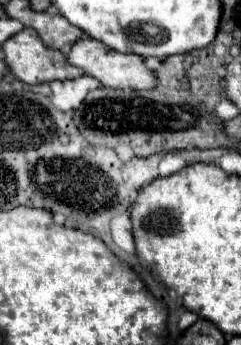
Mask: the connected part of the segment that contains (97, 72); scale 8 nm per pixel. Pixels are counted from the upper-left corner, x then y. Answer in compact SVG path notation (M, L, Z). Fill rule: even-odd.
M84 36L78 40L72 50L66 54L68 62L82 68L88 76L98 78L104 86L108 88L132 88L132 90L150 90L156 86L156 76L150 68L146 68L144 58L138 54L122 54L112 50L110 46L104 46L100 40L96 42L94 38Z

